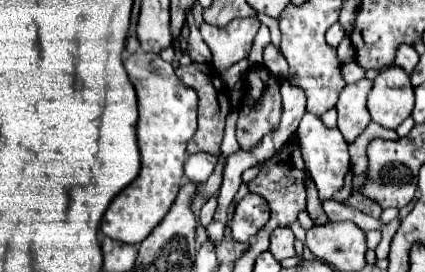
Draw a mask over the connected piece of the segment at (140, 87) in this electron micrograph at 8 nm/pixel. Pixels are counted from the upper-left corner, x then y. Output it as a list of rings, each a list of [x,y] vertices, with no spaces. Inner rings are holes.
[[[133,53],[125,59],[125,69],[139,99],[137,141],[141,149],[141,173],[111,201],[103,215],[101,231],[115,241],[137,245],[163,221],[179,193],[183,165],[189,157],[187,143],[197,131],[197,95],[179,81],[171,63],[165,63],[155,53]]]

